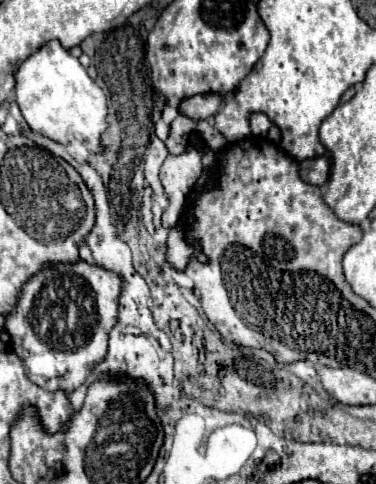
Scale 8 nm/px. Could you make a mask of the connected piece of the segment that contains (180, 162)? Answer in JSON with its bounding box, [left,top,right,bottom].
[160,146,202,228]

